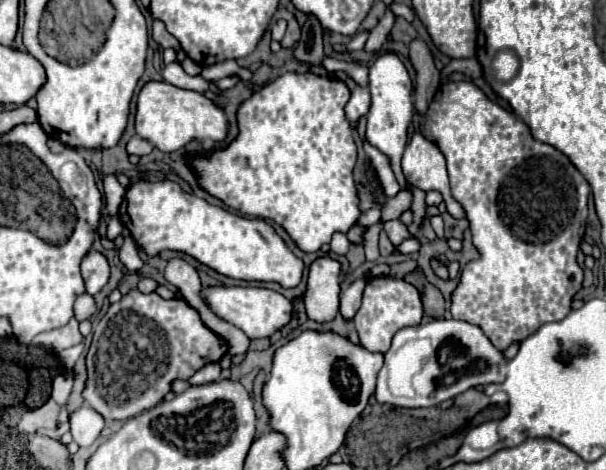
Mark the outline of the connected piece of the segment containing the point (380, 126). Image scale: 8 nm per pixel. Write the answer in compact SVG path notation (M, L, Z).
M381 54L373 62L373 66L369 68L369 92L371 92L371 110L367 116L365 136L379 152L383 152L389 158L397 182L403 188L407 188L405 176L401 172L401 156L403 156L403 150L407 144L409 122L413 118L413 102L411 102L413 84L411 84L407 68L395 54Z

